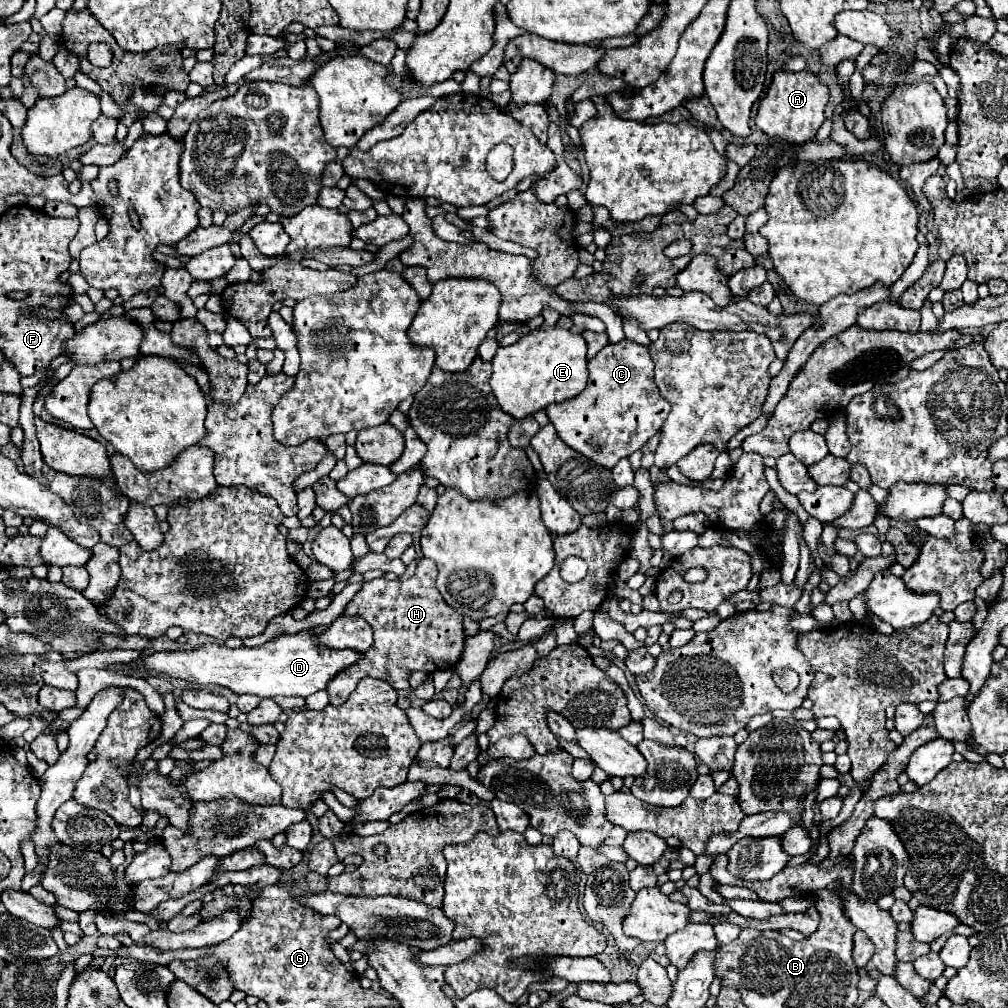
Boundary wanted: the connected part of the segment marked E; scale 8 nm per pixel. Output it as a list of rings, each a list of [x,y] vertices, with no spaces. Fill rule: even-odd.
[[[537,329],[531,331],[529,335],[521,337],[517,343],[507,345],[507,347],[499,347],[491,365],[493,365],[493,375],[489,379],[489,385],[493,389],[493,395],[499,403],[499,407],[509,413],[513,419],[521,421],[523,417],[529,417],[537,411],[541,411],[543,407],[551,405],[551,403],[563,403],[575,395],[579,395],[585,385],[587,385],[587,343],[581,335],[575,335],[567,329]]]

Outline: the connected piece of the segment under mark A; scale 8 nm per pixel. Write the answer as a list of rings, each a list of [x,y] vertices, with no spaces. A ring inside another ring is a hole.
[[[779,71],[773,75],[773,83],[759,103],[755,125],[769,137],[791,141],[793,145],[803,145],[815,139],[817,129],[823,125],[827,101],[829,89],[811,71]]]

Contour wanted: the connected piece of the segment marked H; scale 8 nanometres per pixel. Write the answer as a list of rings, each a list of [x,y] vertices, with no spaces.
[[[421,557],[417,561],[415,575],[407,581],[381,577],[363,583],[361,591],[349,601],[343,615],[363,617],[373,627],[375,643],[369,651],[363,653],[363,661],[359,661],[357,665],[349,665],[343,673],[339,673],[339,677],[333,677],[327,683],[331,705],[343,705],[359,679],[367,675],[383,679],[393,689],[401,691],[409,689],[409,675],[413,671],[423,671],[431,675],[441,669],[451,669],[461,659],[465,647],[463,617],[443,601],[435,579],[435,561]]]

